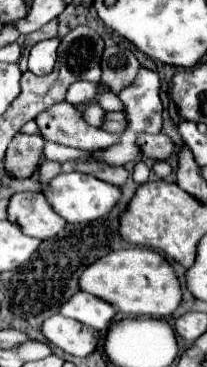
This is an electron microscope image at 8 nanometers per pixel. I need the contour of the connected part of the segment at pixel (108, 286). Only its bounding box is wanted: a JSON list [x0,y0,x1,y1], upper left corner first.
[80,247,182,317]

